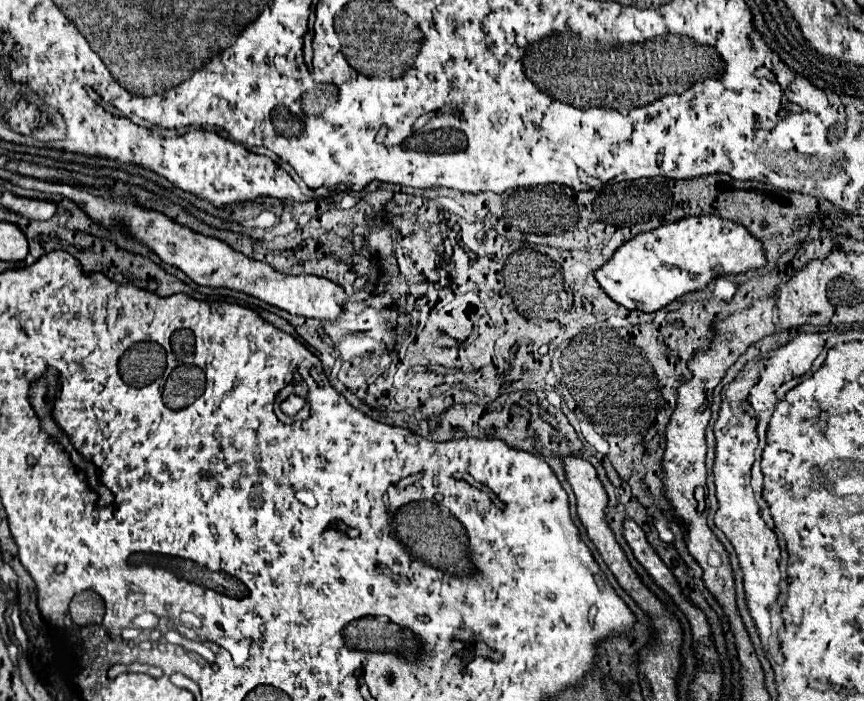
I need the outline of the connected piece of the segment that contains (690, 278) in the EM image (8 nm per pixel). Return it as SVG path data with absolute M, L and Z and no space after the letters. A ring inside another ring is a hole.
M700 215L678 219L632 237L594 271L594 279L618 305L630 311L638 309L654 313L684 293L706 289L716 277L730 273L738 275L742 271L764 267L764 263L762 245L746 227L716 215Z

